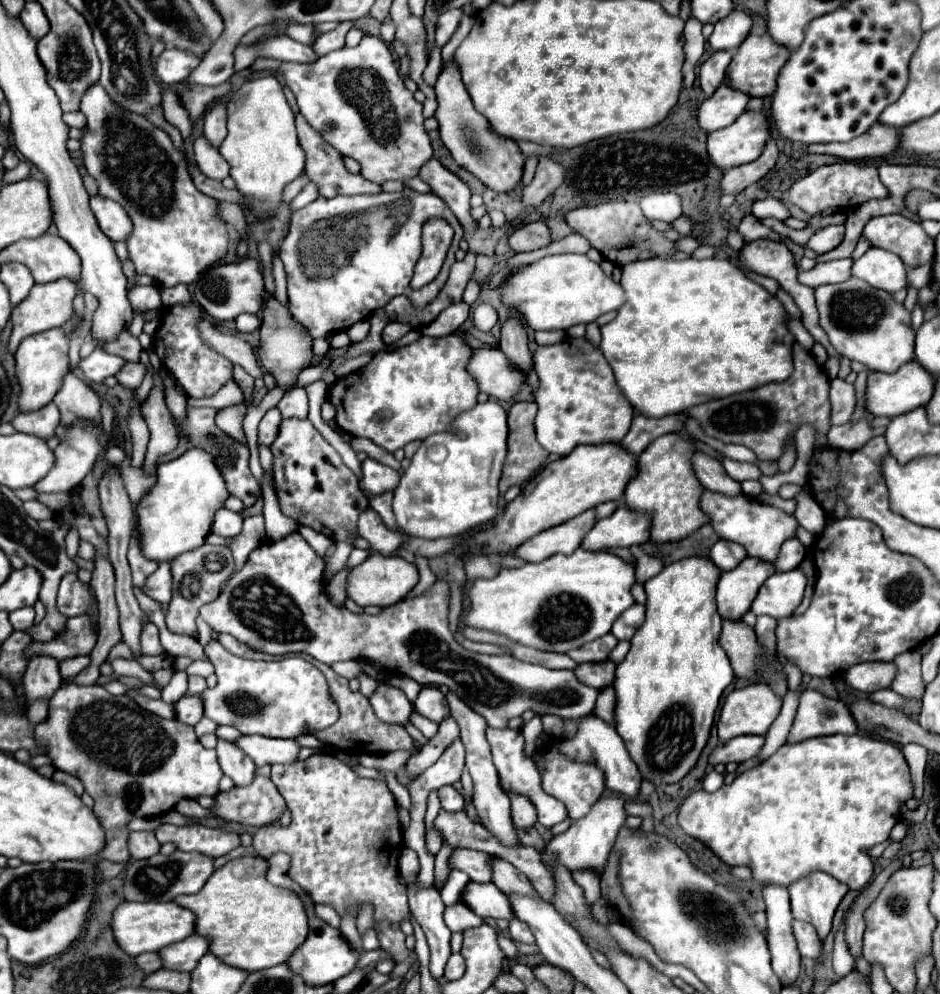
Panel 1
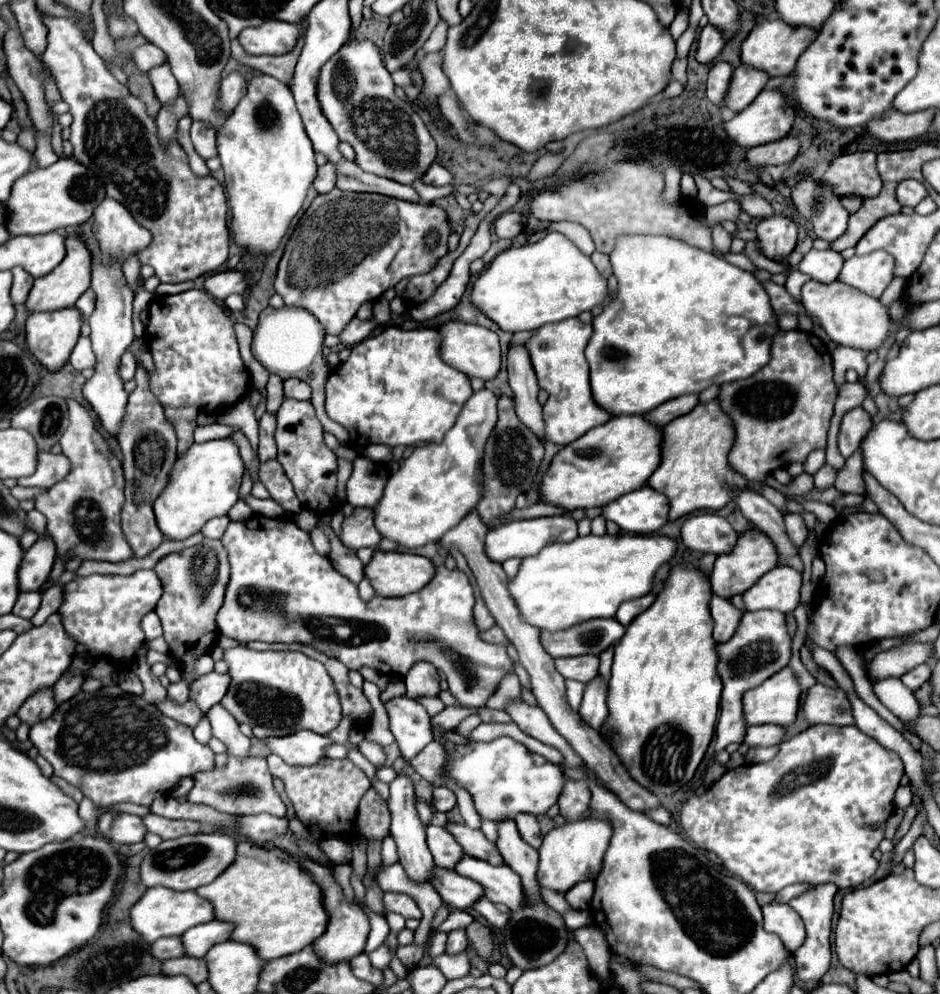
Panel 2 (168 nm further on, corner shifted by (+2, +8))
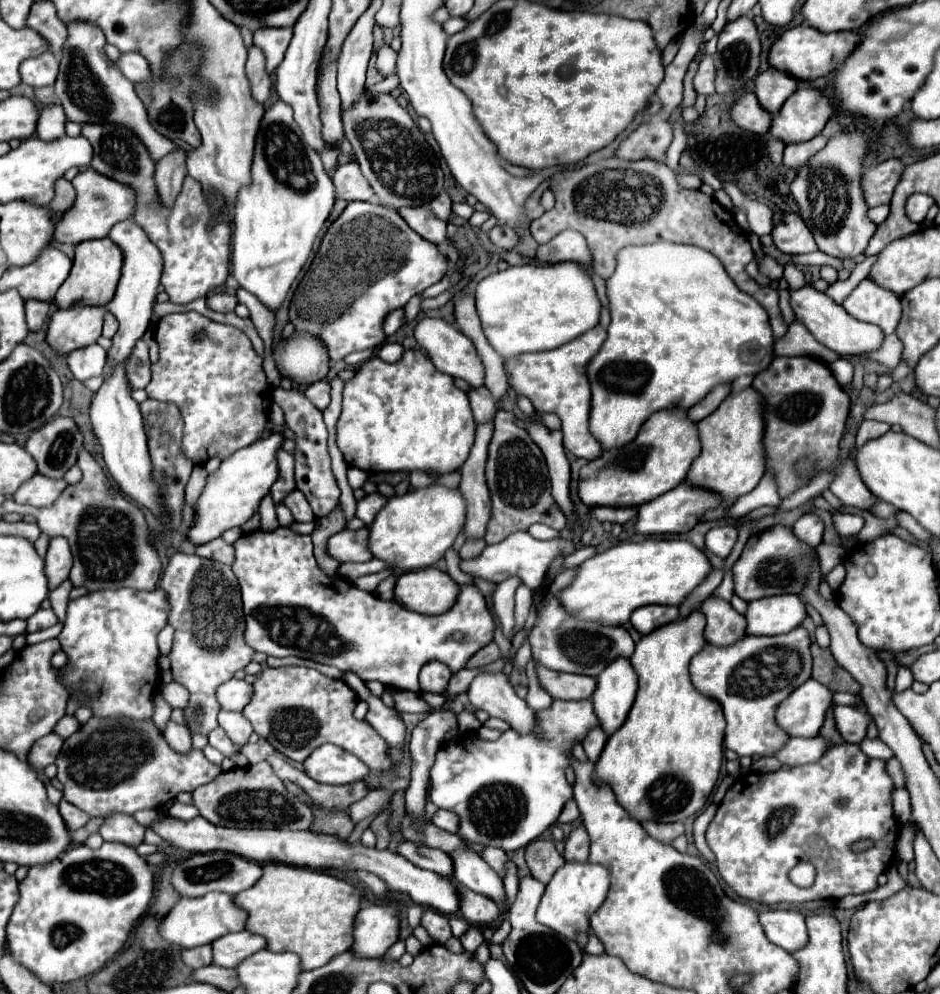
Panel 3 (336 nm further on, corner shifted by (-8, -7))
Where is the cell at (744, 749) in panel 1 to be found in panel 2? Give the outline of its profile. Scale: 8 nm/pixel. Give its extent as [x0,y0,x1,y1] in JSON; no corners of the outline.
[743,724,785,748]

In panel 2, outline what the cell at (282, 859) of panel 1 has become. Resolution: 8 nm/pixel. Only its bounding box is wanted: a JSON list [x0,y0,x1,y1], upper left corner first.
[297,858,369,964]

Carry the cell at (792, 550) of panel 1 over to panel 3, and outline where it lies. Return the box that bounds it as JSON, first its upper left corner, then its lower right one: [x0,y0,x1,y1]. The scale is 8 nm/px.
[793,511,823,547]

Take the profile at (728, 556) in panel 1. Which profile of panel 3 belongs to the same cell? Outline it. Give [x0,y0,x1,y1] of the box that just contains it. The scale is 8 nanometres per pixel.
[707,525,737,557]

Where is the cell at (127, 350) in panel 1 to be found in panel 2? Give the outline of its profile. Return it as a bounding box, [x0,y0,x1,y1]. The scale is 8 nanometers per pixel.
[117,358,177,558]

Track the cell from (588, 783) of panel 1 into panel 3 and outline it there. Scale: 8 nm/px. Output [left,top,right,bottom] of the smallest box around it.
[565,827,589,863]

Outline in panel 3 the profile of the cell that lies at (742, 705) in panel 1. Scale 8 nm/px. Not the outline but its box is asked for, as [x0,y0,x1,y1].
[777,679,833,737]

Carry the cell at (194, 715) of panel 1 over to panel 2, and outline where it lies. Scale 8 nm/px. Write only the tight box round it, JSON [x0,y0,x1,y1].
[189,672,229,712]

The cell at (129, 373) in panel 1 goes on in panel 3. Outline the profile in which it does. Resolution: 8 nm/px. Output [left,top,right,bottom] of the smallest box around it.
[125,339,151,389]

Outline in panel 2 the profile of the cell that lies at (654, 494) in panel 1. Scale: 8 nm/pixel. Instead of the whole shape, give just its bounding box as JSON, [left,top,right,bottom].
[647,400,747,520]

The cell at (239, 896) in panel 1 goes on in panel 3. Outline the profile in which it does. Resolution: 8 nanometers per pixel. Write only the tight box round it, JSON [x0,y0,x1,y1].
[235,863,363,969]

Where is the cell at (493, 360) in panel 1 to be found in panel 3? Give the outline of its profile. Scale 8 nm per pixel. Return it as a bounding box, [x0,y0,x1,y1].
[415,317,483,387]

